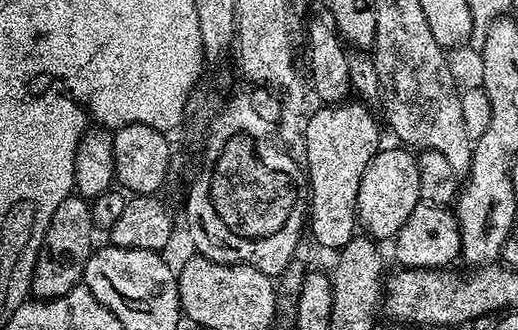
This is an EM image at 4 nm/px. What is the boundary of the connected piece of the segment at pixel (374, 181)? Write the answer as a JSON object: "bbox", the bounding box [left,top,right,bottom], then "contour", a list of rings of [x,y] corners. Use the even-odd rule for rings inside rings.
{"bbox":[355,148,421,240],"contour":[[[380,148],[376,150],[361,176],[361,188],[357,192],[355,201],[355,217],[362,233],[375,240],[394,239],[405,224],[405,220],[409,220],[413,208],[421,201],[419,159],[410,149],[398,149]]]}

